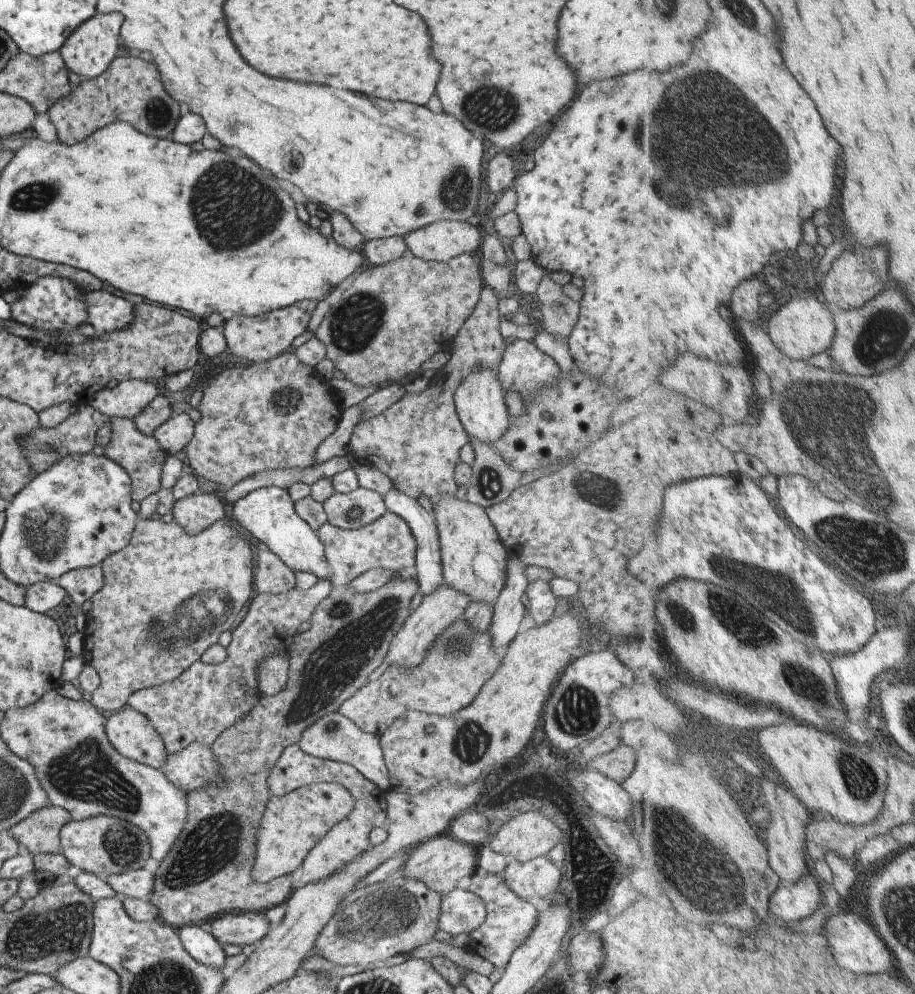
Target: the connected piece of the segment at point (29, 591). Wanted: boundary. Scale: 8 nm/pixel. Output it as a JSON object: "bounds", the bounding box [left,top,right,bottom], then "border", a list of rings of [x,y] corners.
{"bounds":[23,581,66,614],"border":[[[43,581],[25,588],[23,606],[34,613],[43,614],[66,600],[65,591],[52,581]]]}

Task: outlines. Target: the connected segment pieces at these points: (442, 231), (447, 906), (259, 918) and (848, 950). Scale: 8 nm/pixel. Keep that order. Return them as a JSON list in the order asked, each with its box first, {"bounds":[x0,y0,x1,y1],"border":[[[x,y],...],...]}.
[{"bounds":[403,221,482,263],"border":[[[435,221],[403,238],[406,250],[415,258],[436,263],[462,254],[478,254],[482,242],[481,232],[475,225],[461,221]]]},{"bounds":[436,889,485,935],"border":[[[453,889],[440,898],[440,915],[436,928],[448,935],[468,934],[485,918],[482,900],[463,889]]]},{"bounds":[209,913,271,946],"border":[[[223,913],[209,921],[209,934],[222,946],[224,944],[253,944],[259,942],[271,927],[262,913]]]},{"bounds":[819,912,893,974],"border":[[[840,912],[838,915],[829,915],[826,920],[825,927],[819,932],[822,932],[826,937],[830,949],[832,950],[834,959],[844,968],[849,969],[859,974],[879,974],[893,973],[893,953],[887,944],[881,940],[881,936],[877,932],[877,928],[869,919],[855,914],[855,912]]]}]

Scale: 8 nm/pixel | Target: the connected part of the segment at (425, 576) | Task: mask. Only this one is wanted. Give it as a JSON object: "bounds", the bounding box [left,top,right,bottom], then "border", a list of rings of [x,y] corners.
{"bounds":[382,488,444,595],"border":[[[393,488],[382,496],[385,500],[386,510],[400,516],[405,520],[407,526],[411,529],[412,535],[416,540],[414,566],[412,569],[412,577],[418,584],[418,590],[423,595],[431,594],[434,590],[441,588],[444,584],[442,579],[442,570],[440,563],[440,550],[438,545],[438,534],[433,516],[428,514],[415,499],[405,493]]]}

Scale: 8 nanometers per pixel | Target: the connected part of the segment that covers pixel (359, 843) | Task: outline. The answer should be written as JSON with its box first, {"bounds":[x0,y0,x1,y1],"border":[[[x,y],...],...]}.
{"bounds":[268,744,386,886],"border":[[[297,744],[285,747],[278,756],[276,763],[268,774],[268,792],[271,795],[284,795],[297,787],[306,787],[313,783],[337,783],[345,787],[354,798],[351,812],[340,820],[315,846],[309,850],[300,864],[297,878],[304,886],[316,883],[342,869],[353,859],[363,854],[369,848],[368,834],[375,827],[386,824],[385,792],[380,791],[351,765],[320,759],[305,754]]]}

